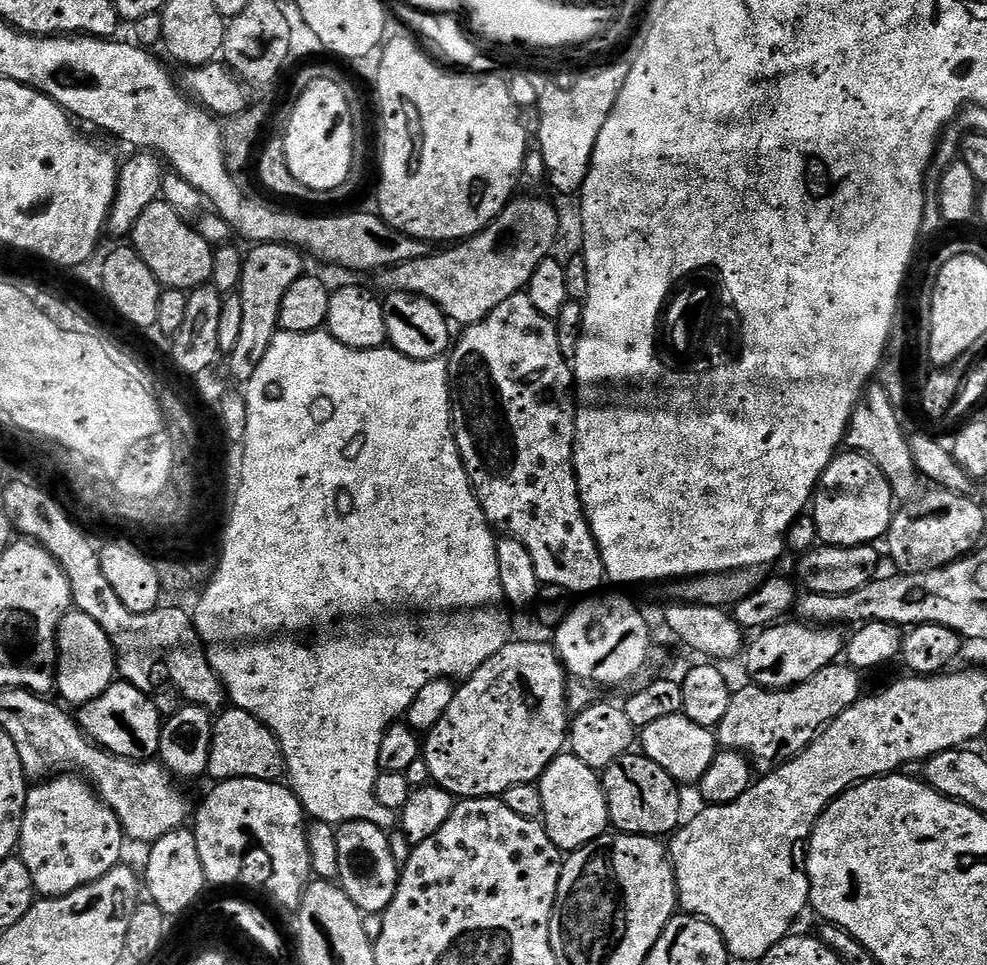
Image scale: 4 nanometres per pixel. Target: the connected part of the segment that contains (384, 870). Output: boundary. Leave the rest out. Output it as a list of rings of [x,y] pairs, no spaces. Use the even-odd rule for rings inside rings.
[[[352,820],[339,825],[336,837],[340,887],[361,912],[384,913],[400,884],[400,868],[394,862],[394,854],[390,854],[388,832],[365,820]]]

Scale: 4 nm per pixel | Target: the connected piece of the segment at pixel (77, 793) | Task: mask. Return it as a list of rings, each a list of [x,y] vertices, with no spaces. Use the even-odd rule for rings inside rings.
[[[57,774],[50,780],[45,780],[37,783],[35,786],[29,787],[26,806],[22,814],[18,855],[22,862],[26,862],[26,870],[30,870],[30,878],[34,878],[34,886],[41,897],[51,898],[54,896],[65,896],[74,890],[78,890],[82,886],[86,886],[90,882],[94,882],[98,878],[102,878],[107,872],[114,870],[121,863],[120,855],[124,852],[124,844],[126,845],[124,828],[118,822],[115,810],[104,804],[104,801],[97,796],[96,791],[92,789],[92,785],[89,784],[87,780],[75,774]]]

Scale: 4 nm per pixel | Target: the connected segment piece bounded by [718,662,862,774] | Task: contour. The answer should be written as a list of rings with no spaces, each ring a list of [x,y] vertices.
[[[837,662],[818,670],[814,678],[810,678],[801,684],[795,684],[792,688],[773,690],[770,688],[737,687],[730,698],[730,707],[726,710],[726,718],[722,718],[718,729],[718,744],[721,749],[729,752],[742,752],[750,757],[750,763],[757,773],[767,774],[780,768],[787,760],[792,760],[799,752],[812,743],[824,727],[838,714],[842,714],[850,706],[854,706],[861,699],[860,692],[861,673],[847,662]]]

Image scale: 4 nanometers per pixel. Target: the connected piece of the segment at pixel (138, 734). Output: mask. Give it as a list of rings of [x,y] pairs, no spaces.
[[[113,682],[98,698],[83,705],[78,712],[80,729],[99,748],[105,748],[127,760],[150,760],[159,753],[162,738],[162,715],[151,695],[132,684]]]

